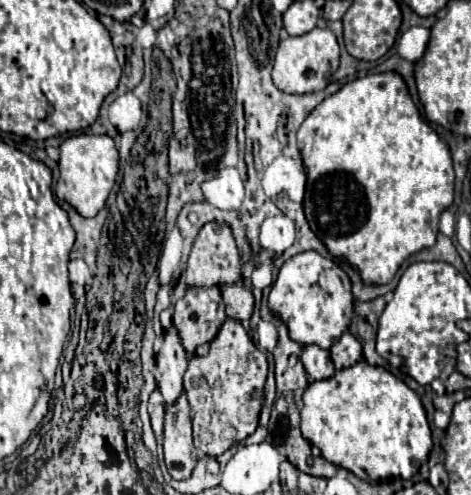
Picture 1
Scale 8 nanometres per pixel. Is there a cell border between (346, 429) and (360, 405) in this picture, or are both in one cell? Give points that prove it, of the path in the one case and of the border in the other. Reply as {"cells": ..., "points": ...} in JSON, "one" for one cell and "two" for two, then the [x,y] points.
{"cells":"one","points":[[353,417]]}

